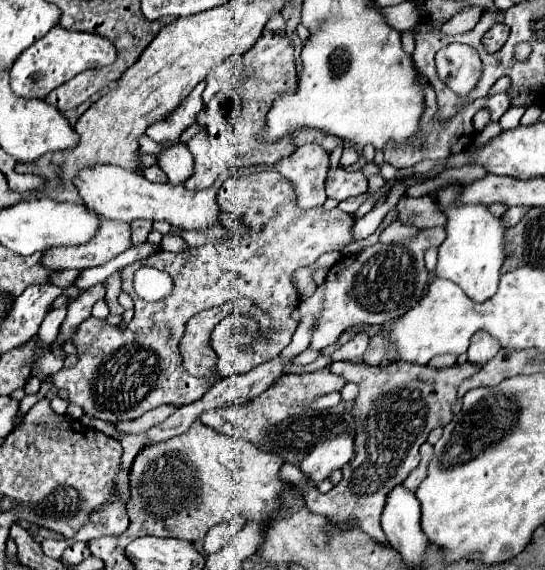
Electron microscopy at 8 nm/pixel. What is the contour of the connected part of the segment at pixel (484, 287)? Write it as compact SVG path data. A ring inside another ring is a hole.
M445 185L437 191L437 203L445 209L447 215L447 239L439 247L439 261L435 267L435 275L441 279L449 279L457 283L465 295L475 301L487 301L499 283L499 269L505 261L505 245L503 235L505 227L503 221L487 211L487 205L457 205L461 185Z

